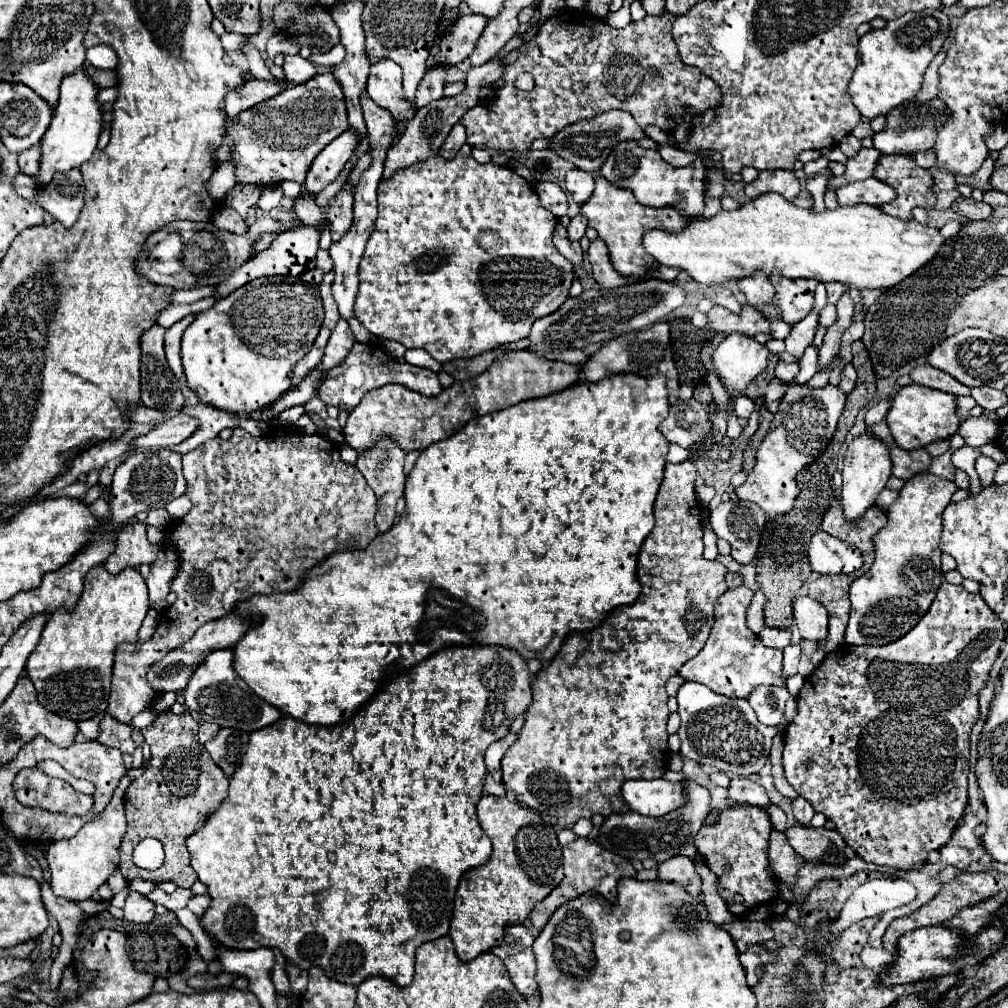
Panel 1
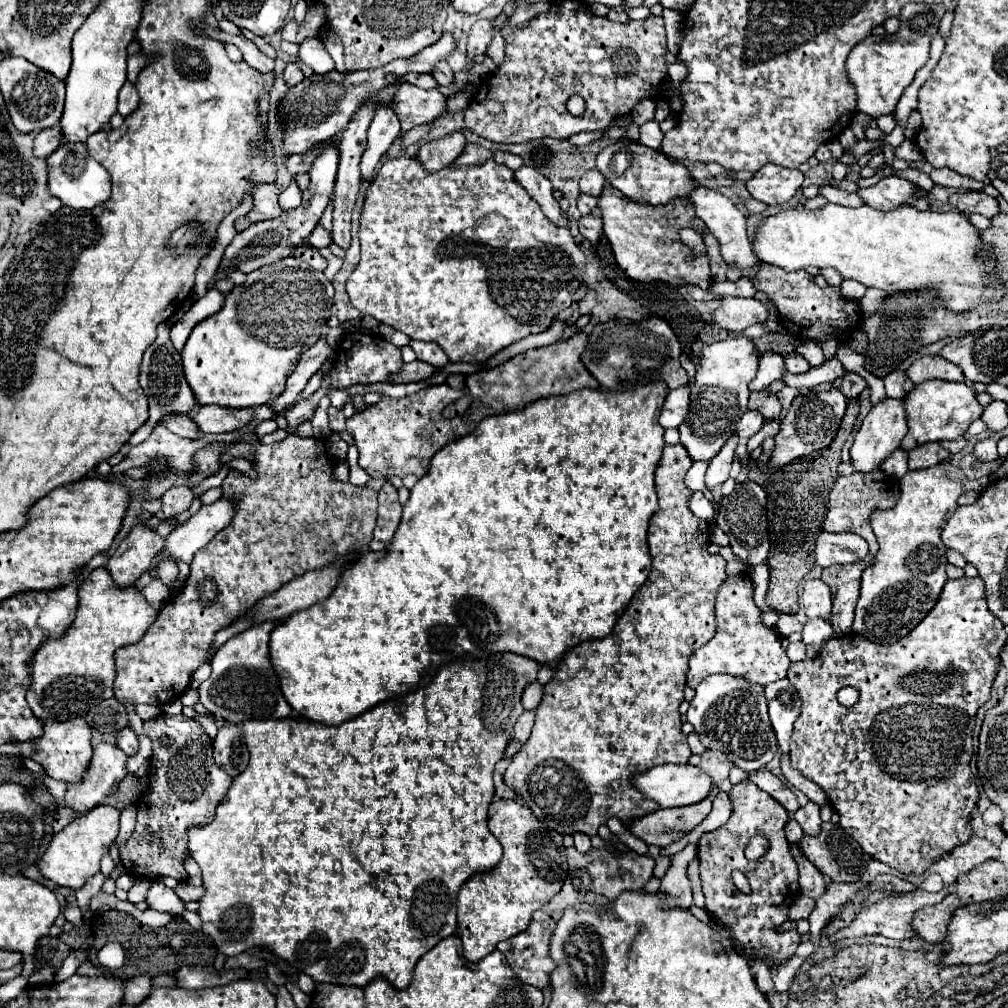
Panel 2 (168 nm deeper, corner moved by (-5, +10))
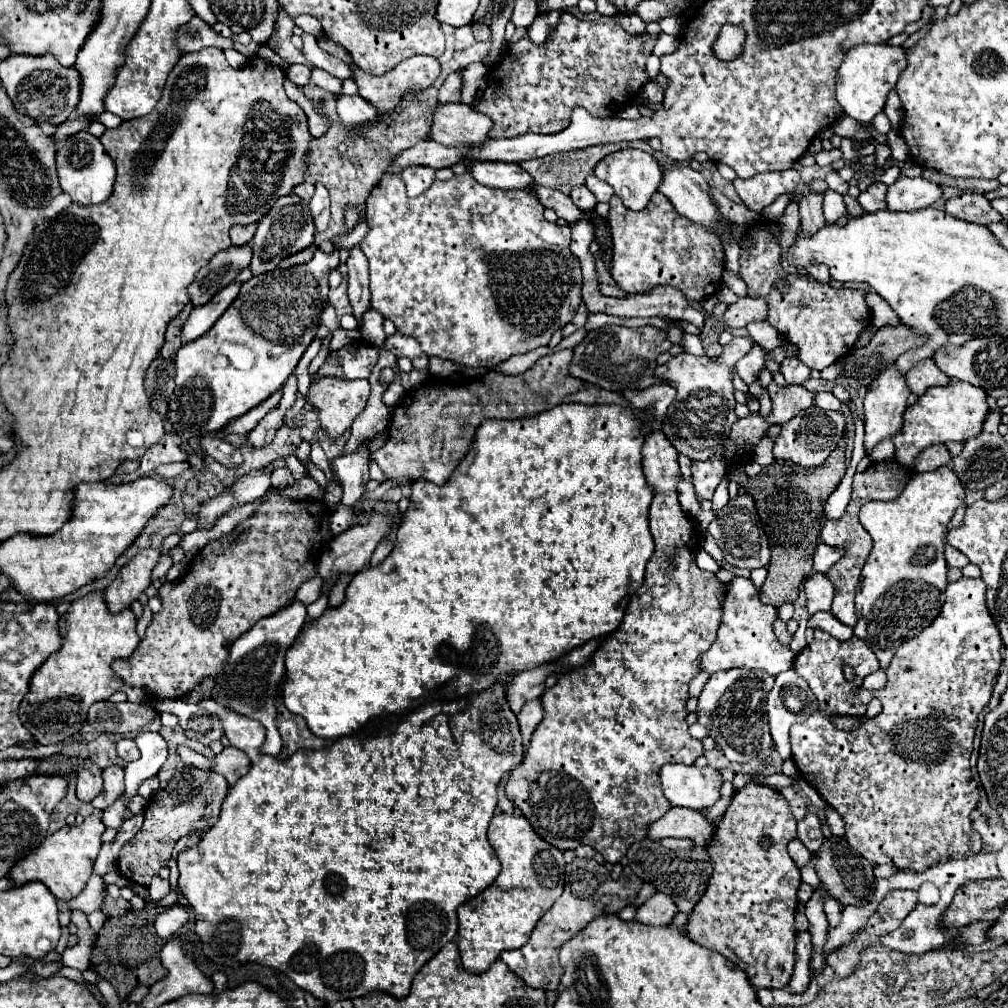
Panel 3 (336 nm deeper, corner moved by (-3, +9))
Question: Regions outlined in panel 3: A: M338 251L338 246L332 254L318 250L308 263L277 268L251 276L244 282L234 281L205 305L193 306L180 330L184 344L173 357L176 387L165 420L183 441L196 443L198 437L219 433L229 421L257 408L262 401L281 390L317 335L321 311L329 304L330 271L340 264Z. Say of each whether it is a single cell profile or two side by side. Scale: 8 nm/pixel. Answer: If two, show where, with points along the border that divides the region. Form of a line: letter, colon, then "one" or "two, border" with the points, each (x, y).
A: two, border (241, 282), (237, 294), (212, 324), (212, 327), (198, 337), (184, 343)

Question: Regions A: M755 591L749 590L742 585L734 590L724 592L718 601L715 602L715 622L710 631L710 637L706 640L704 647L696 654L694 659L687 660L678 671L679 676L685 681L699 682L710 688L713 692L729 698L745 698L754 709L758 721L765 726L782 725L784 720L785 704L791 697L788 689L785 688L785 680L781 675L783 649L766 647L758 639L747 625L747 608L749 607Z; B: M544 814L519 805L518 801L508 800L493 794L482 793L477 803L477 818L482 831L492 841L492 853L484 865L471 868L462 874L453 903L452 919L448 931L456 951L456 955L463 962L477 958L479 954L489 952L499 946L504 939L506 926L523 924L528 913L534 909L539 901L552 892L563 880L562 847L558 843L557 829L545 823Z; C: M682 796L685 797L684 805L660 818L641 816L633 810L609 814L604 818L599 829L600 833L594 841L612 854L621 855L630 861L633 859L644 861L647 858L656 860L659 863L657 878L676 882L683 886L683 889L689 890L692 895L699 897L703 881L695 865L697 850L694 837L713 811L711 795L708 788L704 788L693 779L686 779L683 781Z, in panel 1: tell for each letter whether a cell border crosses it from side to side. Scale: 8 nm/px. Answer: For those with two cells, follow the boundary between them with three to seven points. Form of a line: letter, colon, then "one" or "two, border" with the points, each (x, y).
A: two, border (784, 687), (774, 684), (759, 684), (747, 696), (747, 699)
B: one
C: two, border (694, 859), (679, 854), (668, 857), (659, 863)

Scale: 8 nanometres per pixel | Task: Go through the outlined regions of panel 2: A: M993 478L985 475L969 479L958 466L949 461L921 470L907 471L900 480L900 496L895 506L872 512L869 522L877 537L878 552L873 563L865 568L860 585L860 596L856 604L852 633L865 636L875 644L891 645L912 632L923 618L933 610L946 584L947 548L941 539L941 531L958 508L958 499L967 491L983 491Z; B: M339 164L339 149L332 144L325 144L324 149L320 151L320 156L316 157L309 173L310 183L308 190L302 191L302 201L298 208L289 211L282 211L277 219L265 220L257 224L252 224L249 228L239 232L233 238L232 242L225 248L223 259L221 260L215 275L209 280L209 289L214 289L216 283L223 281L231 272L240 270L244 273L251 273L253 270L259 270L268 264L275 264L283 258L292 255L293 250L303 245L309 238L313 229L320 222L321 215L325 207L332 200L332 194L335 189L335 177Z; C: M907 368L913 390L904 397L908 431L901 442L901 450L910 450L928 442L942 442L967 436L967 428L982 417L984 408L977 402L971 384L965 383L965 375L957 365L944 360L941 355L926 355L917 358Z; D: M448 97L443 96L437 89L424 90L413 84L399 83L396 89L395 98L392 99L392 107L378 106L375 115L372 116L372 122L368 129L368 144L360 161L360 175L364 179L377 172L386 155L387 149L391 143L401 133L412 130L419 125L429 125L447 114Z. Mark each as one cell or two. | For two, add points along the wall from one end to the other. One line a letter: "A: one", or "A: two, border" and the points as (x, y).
A: one
B: one
C: two, border (963, 381), (931, 378), (914, 385)
D: two, border (392, 107), (391, 109), (398, 118), (402, 132)

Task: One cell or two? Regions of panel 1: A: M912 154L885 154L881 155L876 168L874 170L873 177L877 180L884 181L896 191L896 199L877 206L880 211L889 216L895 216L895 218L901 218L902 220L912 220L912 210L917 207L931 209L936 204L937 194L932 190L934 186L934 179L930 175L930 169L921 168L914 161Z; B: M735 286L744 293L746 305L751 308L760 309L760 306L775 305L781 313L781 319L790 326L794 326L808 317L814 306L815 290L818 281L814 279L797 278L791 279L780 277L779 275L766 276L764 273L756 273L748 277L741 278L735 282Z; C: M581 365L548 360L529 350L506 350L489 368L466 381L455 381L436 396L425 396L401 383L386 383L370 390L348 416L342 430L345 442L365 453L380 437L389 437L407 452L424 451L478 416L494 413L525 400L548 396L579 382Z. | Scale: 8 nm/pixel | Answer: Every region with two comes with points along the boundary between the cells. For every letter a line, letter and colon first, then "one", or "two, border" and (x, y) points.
A: one
B: two, border (769, 277), (768, 281), (774, 289), (775, 304)
C: one

